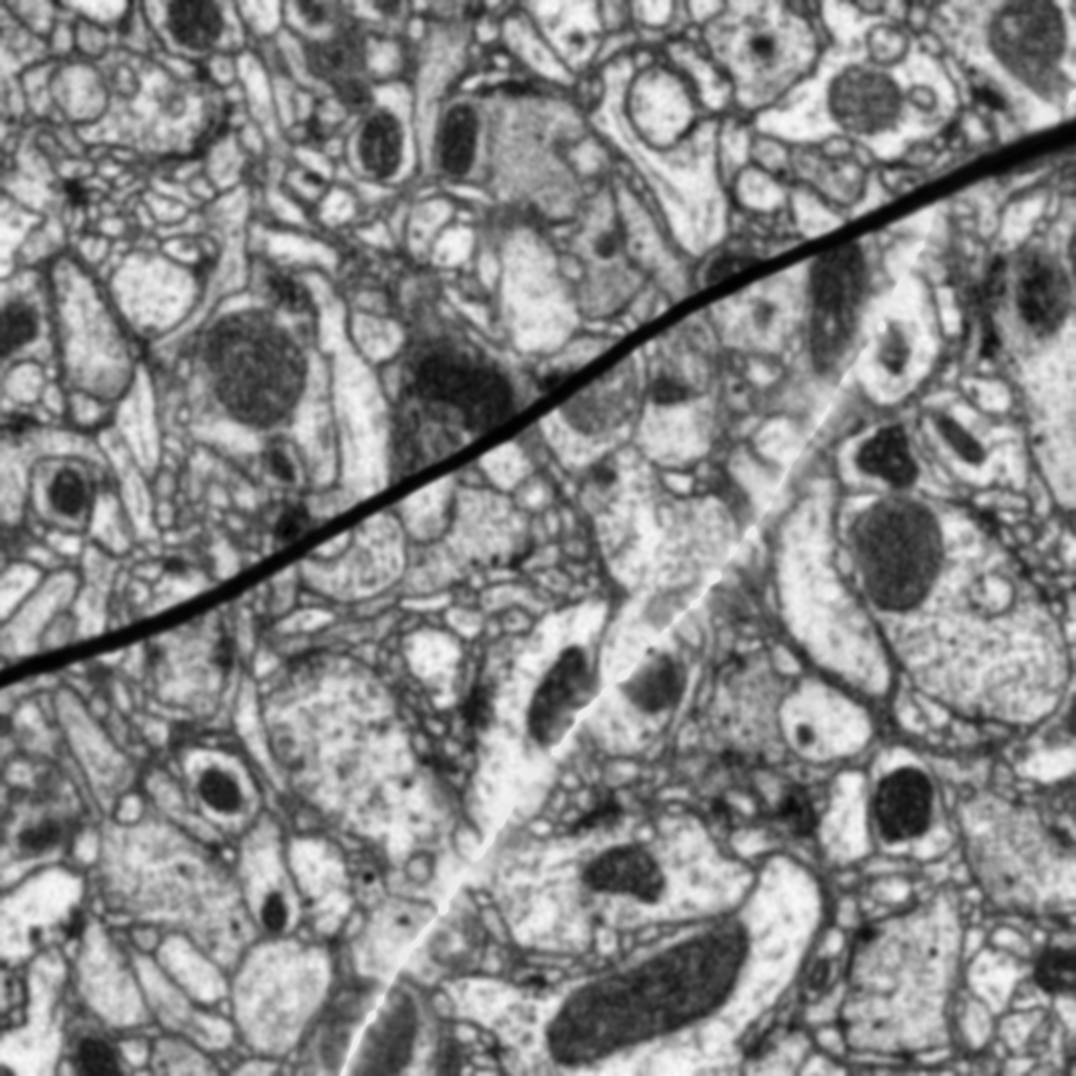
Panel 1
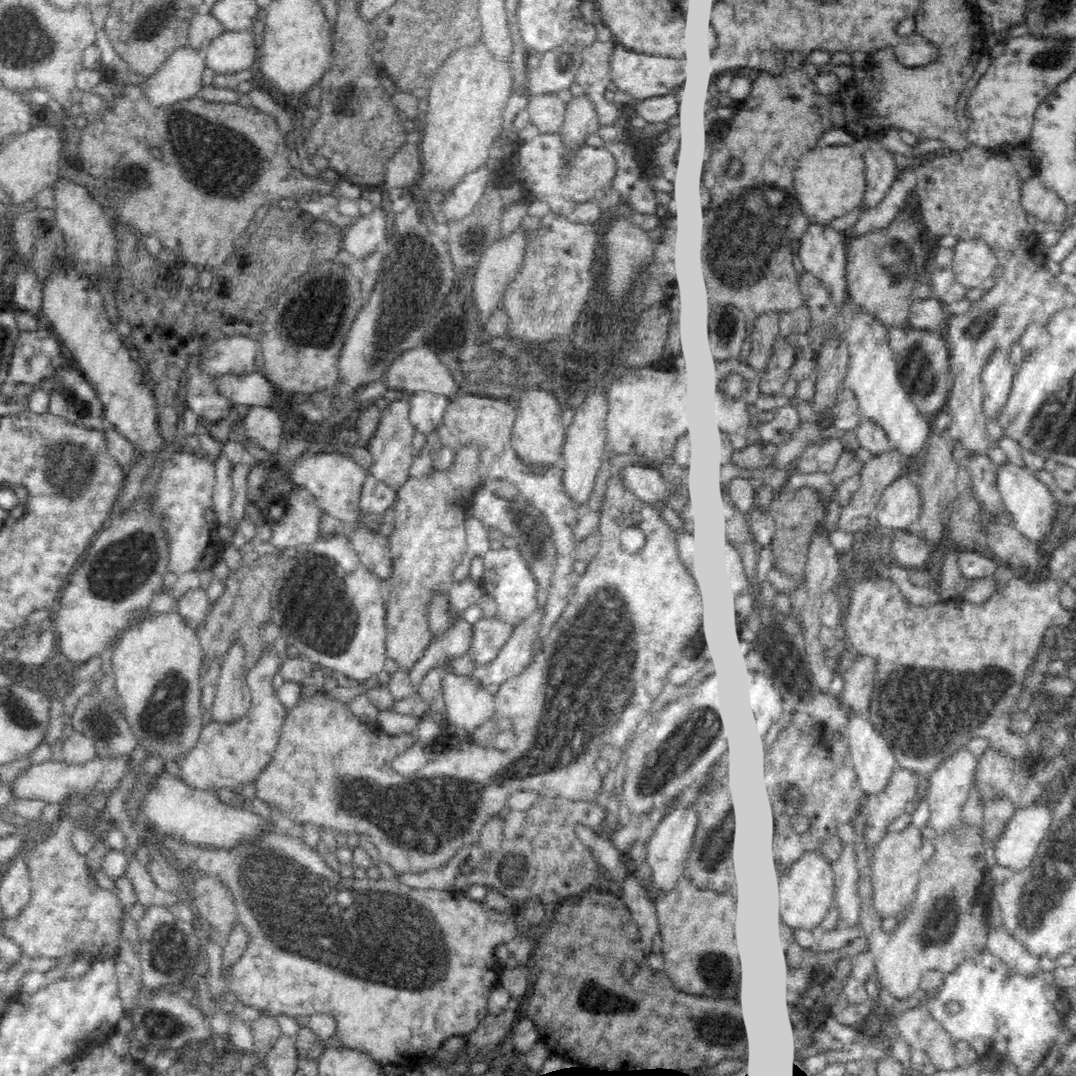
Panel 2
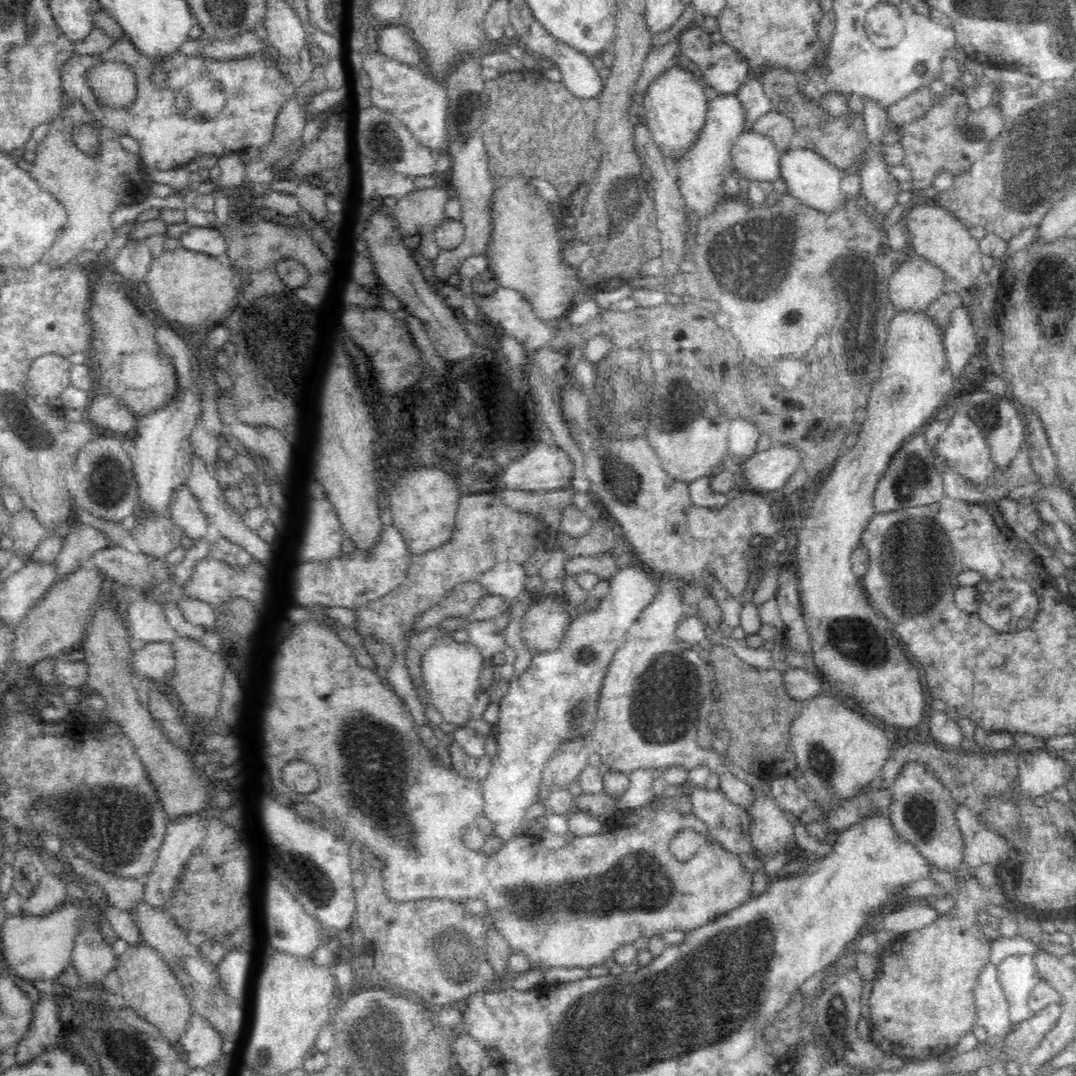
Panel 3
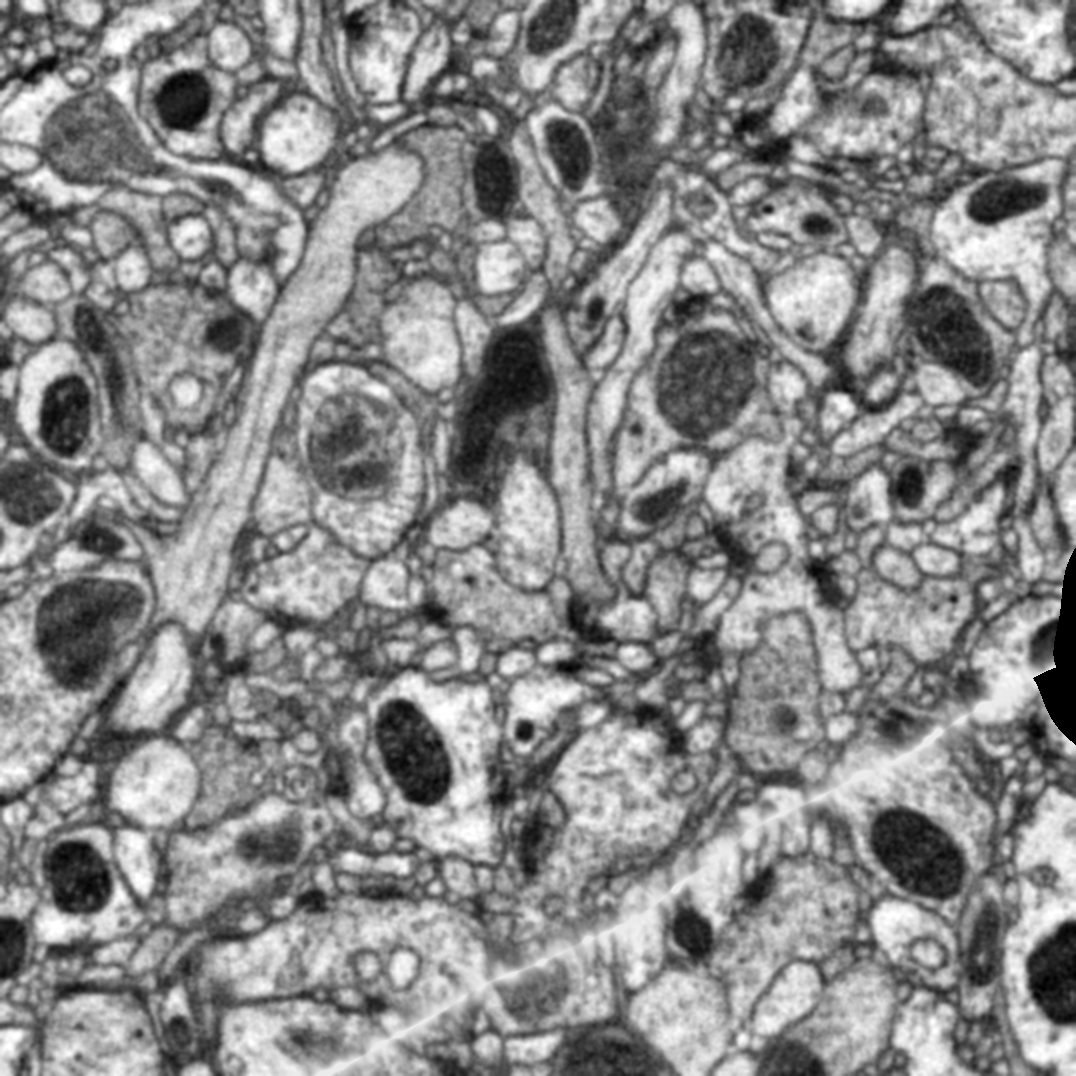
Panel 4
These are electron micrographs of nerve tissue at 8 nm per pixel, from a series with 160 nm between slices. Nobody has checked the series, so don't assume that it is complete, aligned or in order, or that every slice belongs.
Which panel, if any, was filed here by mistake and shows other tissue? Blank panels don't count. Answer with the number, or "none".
none

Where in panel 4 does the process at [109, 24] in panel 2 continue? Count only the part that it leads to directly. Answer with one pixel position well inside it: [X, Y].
[111, 232]

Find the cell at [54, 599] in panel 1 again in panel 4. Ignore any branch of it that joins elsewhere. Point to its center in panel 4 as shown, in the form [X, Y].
[896, 567]

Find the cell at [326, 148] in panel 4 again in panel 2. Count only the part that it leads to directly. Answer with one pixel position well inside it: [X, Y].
[296, 48]

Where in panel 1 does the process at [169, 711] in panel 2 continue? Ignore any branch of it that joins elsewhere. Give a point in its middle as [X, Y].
[818, 722]

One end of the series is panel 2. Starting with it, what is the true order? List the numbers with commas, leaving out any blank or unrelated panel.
2, 3, 1, 4

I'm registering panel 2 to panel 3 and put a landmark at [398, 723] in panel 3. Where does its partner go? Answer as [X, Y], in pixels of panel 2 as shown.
[565, 628]

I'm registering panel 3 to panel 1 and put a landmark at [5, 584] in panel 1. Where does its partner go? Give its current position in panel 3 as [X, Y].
[41, 572]

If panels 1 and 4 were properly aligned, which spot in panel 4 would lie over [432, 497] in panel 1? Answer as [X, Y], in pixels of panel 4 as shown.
[523, 549]

